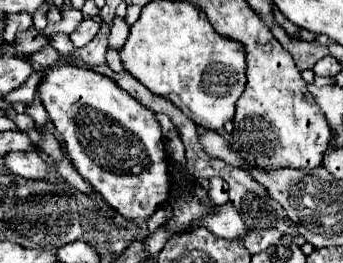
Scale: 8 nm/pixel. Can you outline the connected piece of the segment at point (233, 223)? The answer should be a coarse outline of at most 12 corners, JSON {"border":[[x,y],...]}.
{"border":[[231,203],[199,225],[229,241],[241,241],[251,229]]}

